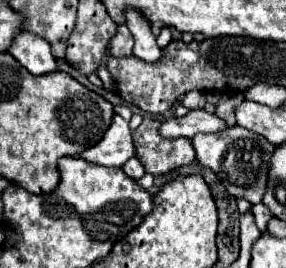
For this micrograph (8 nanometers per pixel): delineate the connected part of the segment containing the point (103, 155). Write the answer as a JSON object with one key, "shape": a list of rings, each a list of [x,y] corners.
{"shape":[[[113,116],[109,130],[103,134],[101,142],[77,154],[77,158],[85,158],[85,162],[95,166],[121,168],[129,158],[135,156],[135,144],[131,138],[131,128],[121,116]]]}

